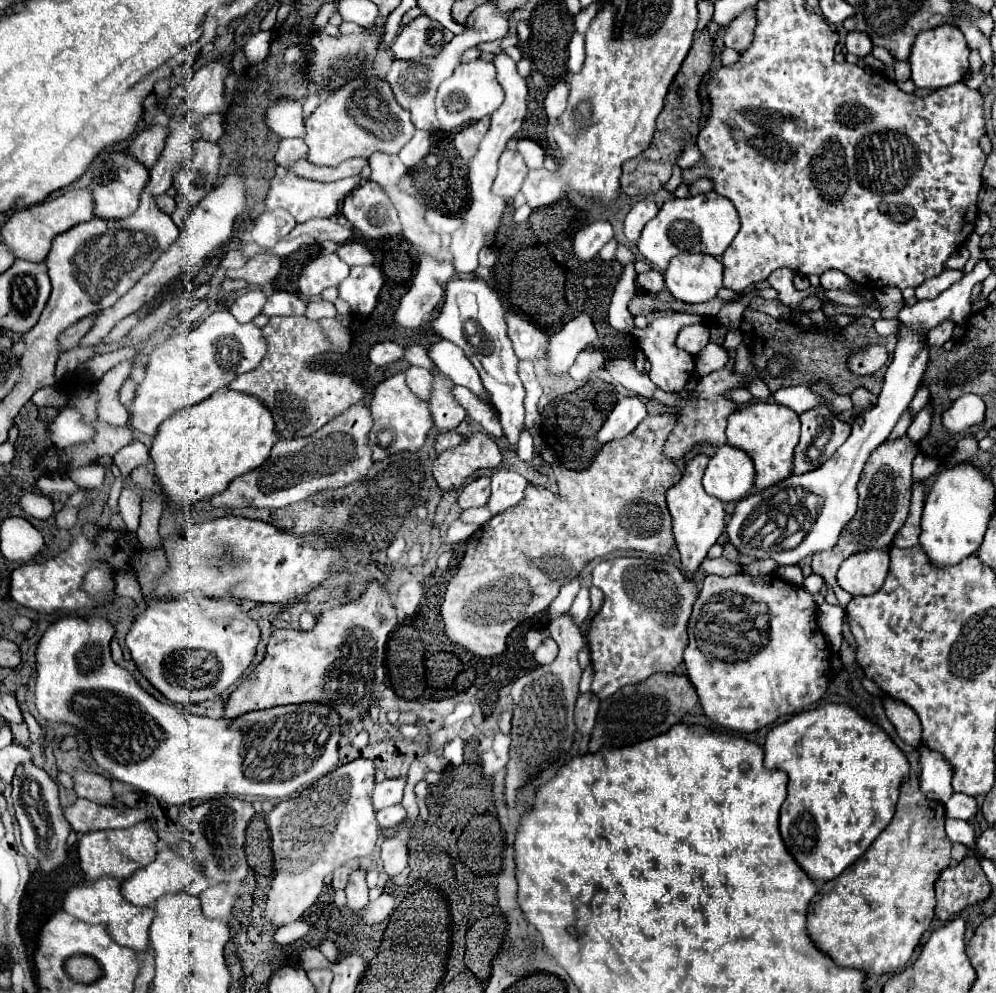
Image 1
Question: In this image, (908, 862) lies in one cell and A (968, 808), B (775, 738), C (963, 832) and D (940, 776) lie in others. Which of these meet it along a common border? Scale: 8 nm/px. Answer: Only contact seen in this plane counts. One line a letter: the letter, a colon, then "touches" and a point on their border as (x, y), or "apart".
A: touches (944, 810)
B: touches (884, 829)
C: touches (946, 831)
D: touches (924, 795)

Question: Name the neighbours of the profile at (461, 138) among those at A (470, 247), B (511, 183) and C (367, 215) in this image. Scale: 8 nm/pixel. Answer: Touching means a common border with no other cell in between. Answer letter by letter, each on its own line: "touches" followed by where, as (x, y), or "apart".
A: touches (481, 140)
B: apart
C: apart

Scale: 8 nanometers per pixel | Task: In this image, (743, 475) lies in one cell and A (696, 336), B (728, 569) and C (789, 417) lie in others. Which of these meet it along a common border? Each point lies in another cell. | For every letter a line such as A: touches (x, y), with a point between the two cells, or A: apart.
A: apart
B: apart
C: touches (750, 458)

